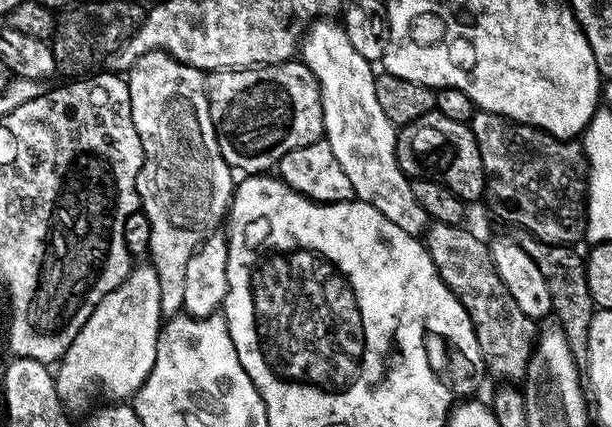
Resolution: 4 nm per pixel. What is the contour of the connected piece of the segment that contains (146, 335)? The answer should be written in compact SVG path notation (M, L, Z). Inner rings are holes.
M136 265L116 290L109 292L85 320L81 332L69 344L54 371L59 401L68 411L81 410L91 402L99 386L111 400L130 399L145 384L157 360L161 321L161 284L154 266Z

